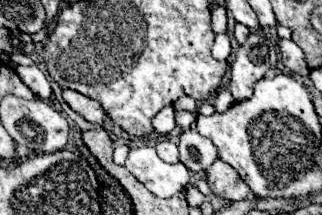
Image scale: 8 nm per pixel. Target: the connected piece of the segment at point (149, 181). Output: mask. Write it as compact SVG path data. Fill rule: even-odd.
M154 147L130 149L126 169L158 197L172 197L190 185L190 171L182 163L164 163Z

